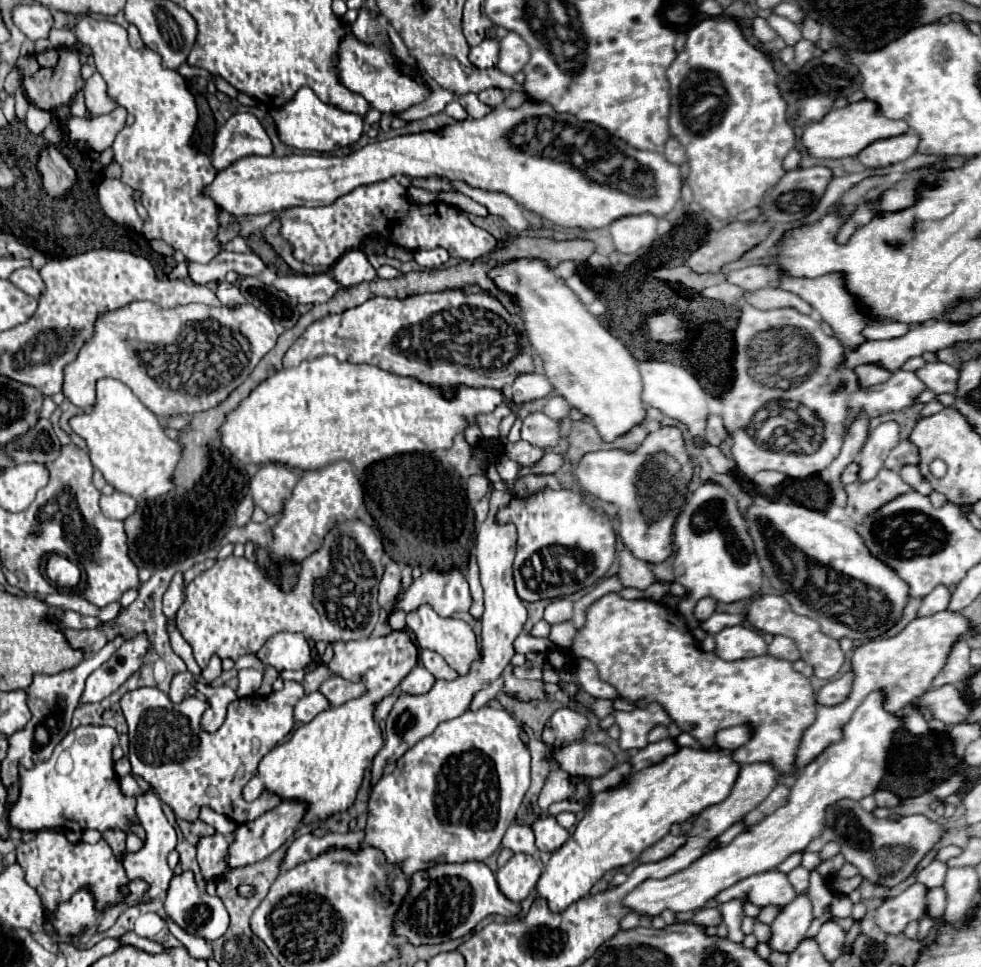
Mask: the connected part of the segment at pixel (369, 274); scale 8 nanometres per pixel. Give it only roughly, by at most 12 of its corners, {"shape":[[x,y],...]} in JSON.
{"shape":[[362,250],[346,252],[332,278],[342,290],[376,278]]}

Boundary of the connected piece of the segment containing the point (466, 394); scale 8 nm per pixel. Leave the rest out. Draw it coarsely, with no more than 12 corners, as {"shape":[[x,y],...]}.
{"shape":[[336,356],[282,368],[226,416],[242,464],[356,472],[448,450],[498,390],[454,400]]}

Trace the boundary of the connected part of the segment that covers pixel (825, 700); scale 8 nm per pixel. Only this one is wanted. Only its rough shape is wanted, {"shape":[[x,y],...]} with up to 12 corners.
{"shape":[[852,674],[824,684],[816,704],[834,706],[850,692]]}

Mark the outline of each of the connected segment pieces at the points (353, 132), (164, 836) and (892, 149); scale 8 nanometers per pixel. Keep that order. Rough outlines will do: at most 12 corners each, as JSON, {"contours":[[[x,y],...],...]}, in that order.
{"contours":[[[302,86],[272,110],[278,138],[310,152],[356,142],[364,122]],[[154,788],[136,796],[146,830],[140,852],[126,854],[130,880],[150,884],[148,898],[166,894],[174,872],[166,856],[176,830]],[[916,132],[872,142],[858,154],[866,168],[886,168],[916,154]]]}

